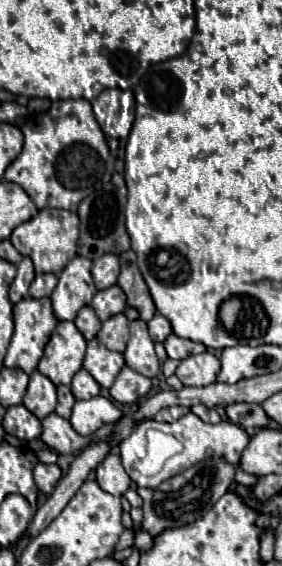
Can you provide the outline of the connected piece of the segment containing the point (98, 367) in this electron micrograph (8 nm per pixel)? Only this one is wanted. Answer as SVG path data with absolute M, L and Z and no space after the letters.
M96 338L88 342L88 350L84 356L84 370L88 370L102 388L112 386L122 366L124 366L124 358L120 352L108 350Z

